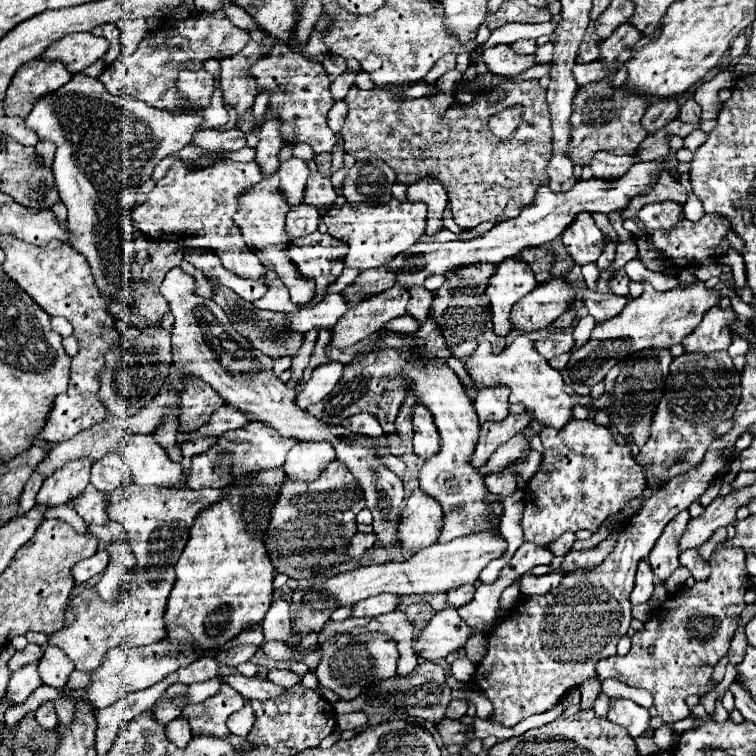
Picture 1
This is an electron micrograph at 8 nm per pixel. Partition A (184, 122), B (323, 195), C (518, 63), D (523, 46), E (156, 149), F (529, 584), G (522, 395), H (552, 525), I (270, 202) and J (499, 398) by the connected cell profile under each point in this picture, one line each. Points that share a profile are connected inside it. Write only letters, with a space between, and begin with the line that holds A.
A E
B
C
D
F
G
H
I
J

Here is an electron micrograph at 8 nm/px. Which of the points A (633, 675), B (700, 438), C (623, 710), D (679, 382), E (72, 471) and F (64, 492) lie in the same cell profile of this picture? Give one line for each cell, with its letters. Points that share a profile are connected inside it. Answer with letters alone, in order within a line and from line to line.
A
B D
C
E F

